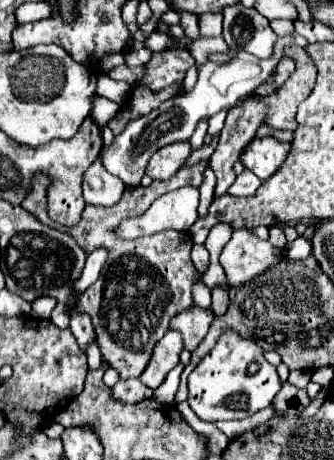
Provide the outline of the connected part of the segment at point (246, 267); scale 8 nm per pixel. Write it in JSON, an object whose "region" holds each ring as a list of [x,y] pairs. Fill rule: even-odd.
{"region":[[[235,229],[229,243],[223,247],[219,263],[225,269],[231,287],[247,283],[255,275],[281,261],[281,251],[269,241],[257,239],[249,229]]]}

